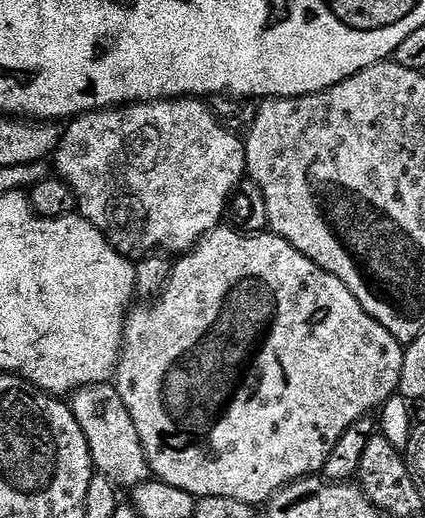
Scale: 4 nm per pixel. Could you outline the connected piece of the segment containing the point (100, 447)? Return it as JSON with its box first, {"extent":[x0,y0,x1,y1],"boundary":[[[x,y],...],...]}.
{"extent":[69,384,152,487],"boundary":[[[114,384],[86,385],[76,389],[70,394],[69,404],[89,443],[91,462],[98,472],[103,473],[119,487],[134,487],[152,478],[141,435],[137,435],[137,423],[133,423],[133,415],[129,407],[125,407],[125,399],[121,399]]]}

